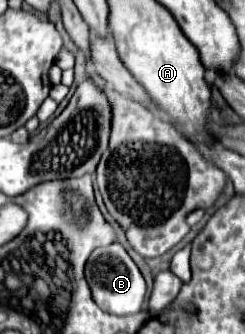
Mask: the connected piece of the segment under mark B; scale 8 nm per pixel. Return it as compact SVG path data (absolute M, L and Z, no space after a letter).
M112 243L92 251L86 263L86 281L92 289L94 301L104 311L114 315L136 315L142 311L144 297L146 297L146 281L120 243Z

